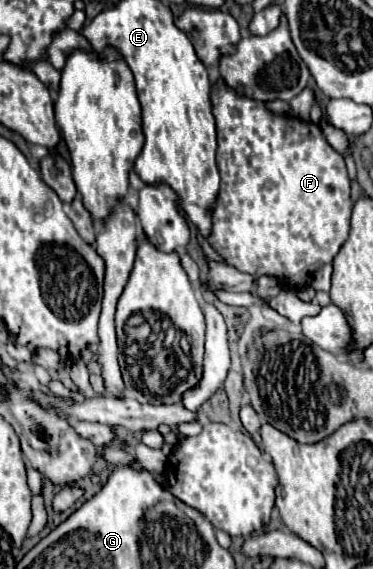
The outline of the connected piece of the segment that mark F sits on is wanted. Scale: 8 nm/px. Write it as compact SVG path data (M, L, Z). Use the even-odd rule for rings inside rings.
M217 81L211 89L211 101L213 101L213 115L217 121L217 141L219 141L219 149L217 149L217 167L221 173L221 191L219 191L219 201L217 201L217 209L213 211L213 233L209 237L209 245L233 267L237 267L243 273L251 273L255 277L259 275L273 275L283 279L285 283L289 283L291 289L303 289L303 277L305 277L305 287L311 283L313 273L325 265L331 263L333 257L339 253L341 245L345 243L345 239L349 237L349 221L351 221L351 209L353 209L353 201L349 195L349 177L347 177L347 169L345 169L345 159L341 153L337 153L329 141L325 139L323 131L319 129L319 125L313 125L311 121L303 121L299 117L281 117L271 113L261 101L251 101L247 97L237 97L233 89L227 89L221 81Z

